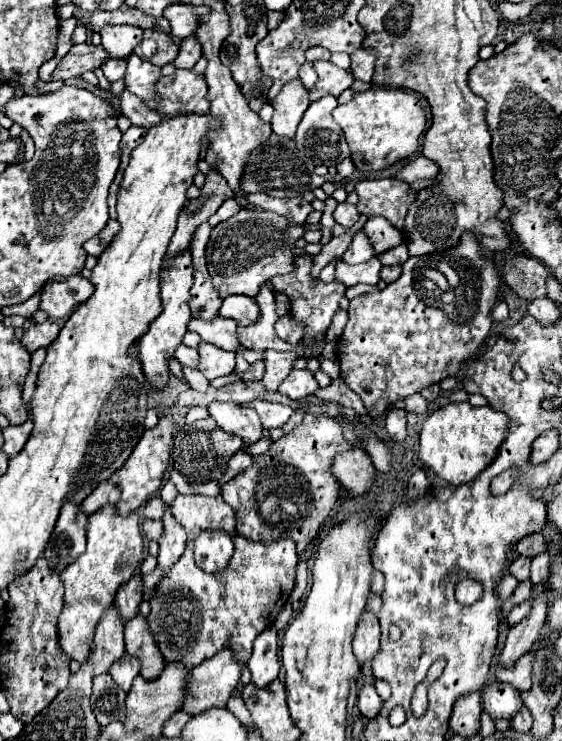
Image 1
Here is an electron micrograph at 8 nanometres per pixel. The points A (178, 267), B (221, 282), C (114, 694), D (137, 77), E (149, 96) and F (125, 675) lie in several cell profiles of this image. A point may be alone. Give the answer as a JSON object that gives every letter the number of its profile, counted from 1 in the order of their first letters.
{"A":1,"B":2,"C":3,"D":4,"E":4,"F":5}

